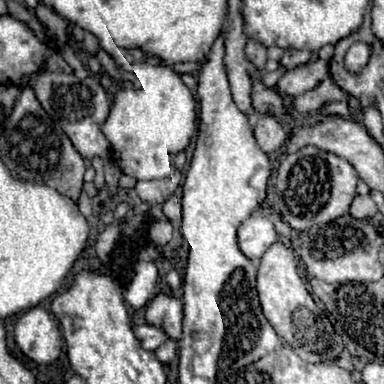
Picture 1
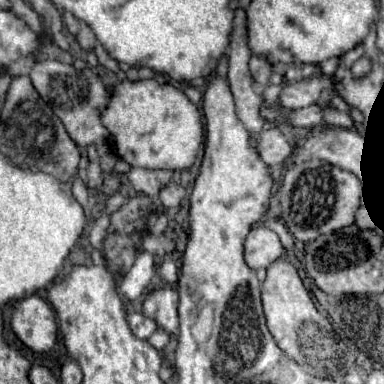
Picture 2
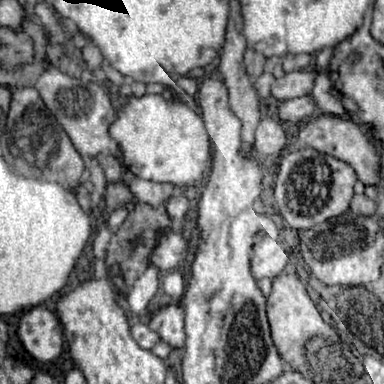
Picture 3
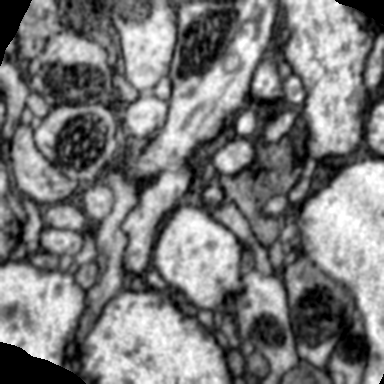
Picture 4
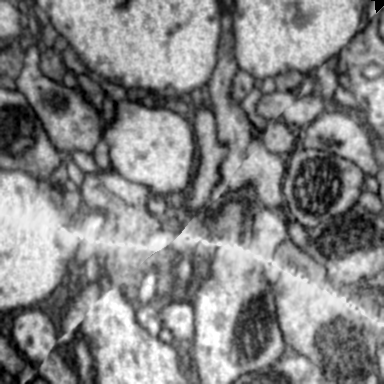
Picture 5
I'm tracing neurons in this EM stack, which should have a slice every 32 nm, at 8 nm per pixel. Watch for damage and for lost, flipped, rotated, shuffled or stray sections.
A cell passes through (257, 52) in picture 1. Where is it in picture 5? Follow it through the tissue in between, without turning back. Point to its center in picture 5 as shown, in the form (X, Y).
(244, 83)

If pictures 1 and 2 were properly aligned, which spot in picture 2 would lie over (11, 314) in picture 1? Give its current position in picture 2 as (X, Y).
(6, 302)

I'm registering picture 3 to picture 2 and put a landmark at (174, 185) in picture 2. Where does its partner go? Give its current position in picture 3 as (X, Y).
(179, 195)

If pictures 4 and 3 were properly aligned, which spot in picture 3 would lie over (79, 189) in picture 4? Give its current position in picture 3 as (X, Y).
(293, 142)

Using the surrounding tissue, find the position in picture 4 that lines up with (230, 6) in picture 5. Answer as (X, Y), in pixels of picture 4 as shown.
(71, 351)

